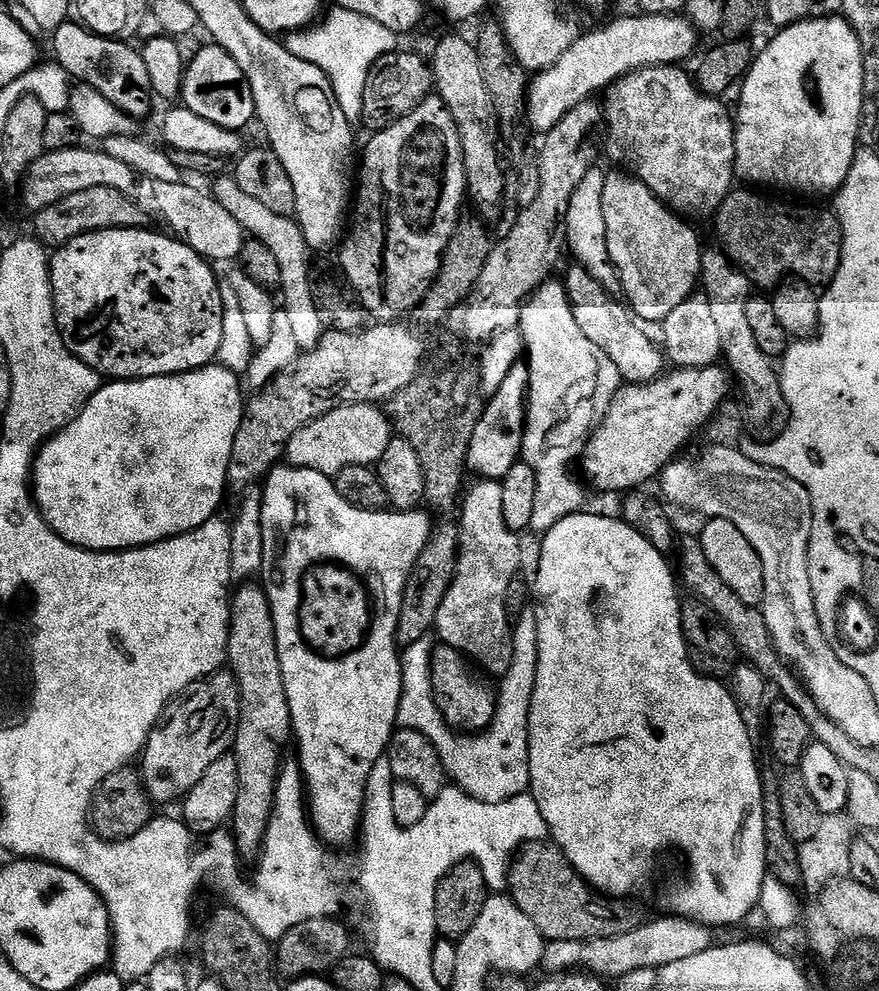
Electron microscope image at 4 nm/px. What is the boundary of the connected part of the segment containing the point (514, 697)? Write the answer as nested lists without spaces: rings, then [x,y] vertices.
[[[431,637],[414,642],[401,653],[403,690],[396,715],[400,728],[423,733],[438,750],[445,773],[468,795],[482,802],[506,802],[515,796],[525,795],[530,788],[529,766],[529,712],[537,682],[537,656],[533,647],[517,651],[508,672],[501,677],[497,687],[495,717],[491,726],[479,734],[461,734],[451,729],[443,720],[432,690]]]

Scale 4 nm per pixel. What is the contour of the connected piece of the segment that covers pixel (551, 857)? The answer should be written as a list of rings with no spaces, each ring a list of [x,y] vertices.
[[[552,842],[526,844],[516,853],[508,870],[507,891],[548,942],[610,938],[642,922],[642,916],[627,908],[627,903],[597,892]]]

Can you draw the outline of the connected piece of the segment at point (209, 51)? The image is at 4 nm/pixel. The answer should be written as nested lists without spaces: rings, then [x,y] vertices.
[[[211,47],[202,49],[193,60],[191,57],[187,61],[184,85],[181,88],[183,107],[198,114],[198,118],[206,118],[206,122],[214,122],[214,126],[240,132],[248,123],[256,120],[254,94],[250,90],[250,82],[246,74],[242,74],[242,66],[234,62],[234,58],[225,48]]]

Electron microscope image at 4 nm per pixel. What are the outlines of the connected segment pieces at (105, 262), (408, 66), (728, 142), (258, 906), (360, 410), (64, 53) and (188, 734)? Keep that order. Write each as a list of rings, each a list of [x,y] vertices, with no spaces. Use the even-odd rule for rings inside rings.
[[[107,228],[101,232],[87,232],[74,238],[69,244],[59,245],[51,253],[52,301],[56,307],[56,325],[64,345],[72,351],[82,363],[90,366],[101,377],[112,380],[145,380],[155,376],[177,376],[183,372],[193,372],[209,367],[217,359],[222,343],[223,300],[220,293],[221,281],[212,273],[213,265],[185,244],[183,239],[163,236],[160,232],[148,232],[143,228]]]
[[[387,52],[374,62],[366,78],[364,91],[363,123],[373,124],[373,129],[389,128],[406,114],[410,114],[419,104],[434,92],[434,77],[431,63],[416,52]]]
[[[674,64],[640,68],[607,88],[602,96],[602,120],[606,125],[608,152],[616,163],[613,165],[627,169],[673,212],[684,218],[711,217],[719,212],[720,203],[734,188],[736,125],[730,108],[723,104],[725,101],[706,95],[695,79],[689,73],[687,76],[682,69]]]
[[[285,763],[280,769],[280,780],[276,784],[274,810],[268,823],[264,847],[255,865],[256,873],[253,874],[252,880],[240,880],[237,884],[229,886],[227,903],[237,908],[255,928],[259,928],[260,933],[269,942],[279,942],[299,923],[310,922],[311,919],[335,917],[338,913],[336,911],[340,908],[340,884],[336,881],[335,870],[328,868],[332,864],[331,854],[333,855],[324,841],[316,835],[316,830],[312,826],[310,808],[306,803],[304,774],[299,763]]]
[[[351,404],[330,410],[330,414],[310,422],[290,438],[286,449],[287,463],[293,468],[318,470],[323,476],[331,477],[350,466],[379,465],[394,439],[393,423],[380,411],[375,404]]]
[[[66,22],[61,28],[56,29],[51,33],[50,40],[52,40],[52,52],[55,63],[59,64],[61,68],[65,68],[73,81],[81,84],[88,84],[94,90],[104,95],[114,104],[114,106],[127,112],[132,118],[144,116],[152,108],[152,100],[154,101],[154,93],[152,90],[152,83],[150,82],[150,74],[146,71],[146,62],[143,55],[139,51],[136,52],[131,47],[131,43],[122,40],[111,40],[105,36],[99,36],[93,32],[89,32],[83,24],[79,22]]]
[[[221,670],[215,672],[213,676],[204,676],[200,680],[195,680],[185,692],[180,693],[160,715],[160,723],[152,729],[144,744],[142,775],[148,797],[157,805],[168,804],[171,800],[183,801],[189,790],[198,786],[198,778],[202,778],[202,774],[206,774],[206,770],[210,770],[210,766],[214,766],[218,758],[227,756],[233,751],[239,717],[240,687],[231,671]]]

